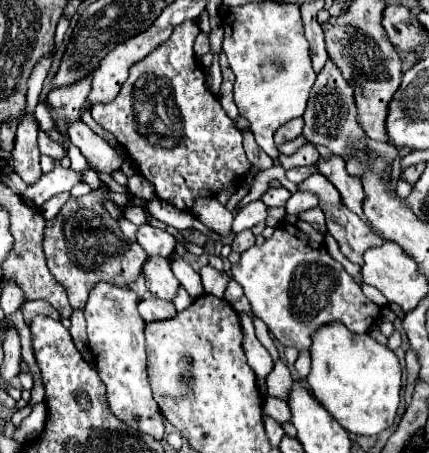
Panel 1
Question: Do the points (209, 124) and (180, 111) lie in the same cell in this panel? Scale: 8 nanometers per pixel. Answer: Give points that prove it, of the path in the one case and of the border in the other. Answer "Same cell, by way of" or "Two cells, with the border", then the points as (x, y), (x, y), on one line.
Same cell, by way of (194, 119)

